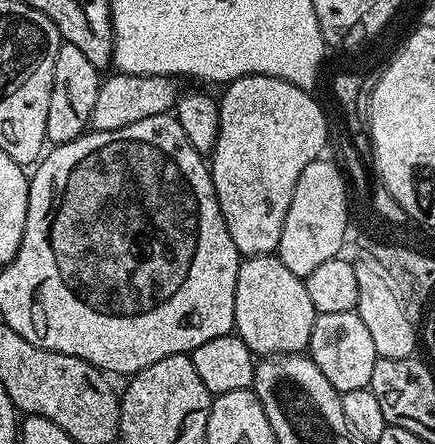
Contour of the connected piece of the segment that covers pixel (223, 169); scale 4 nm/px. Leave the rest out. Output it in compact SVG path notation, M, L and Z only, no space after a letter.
M242 76L222 89L217 142L209 153L215 197L240 257L270 256L281 242L285 214L301 170L324 155L327 116L305 88L272 76Z

